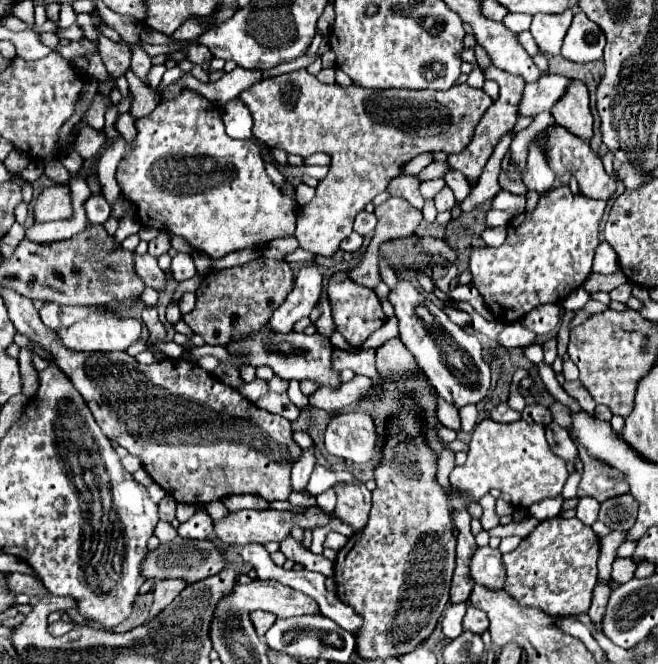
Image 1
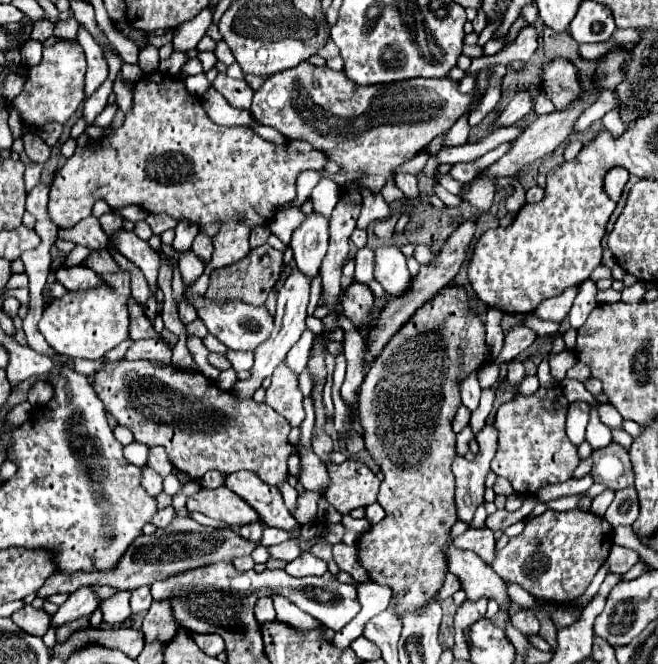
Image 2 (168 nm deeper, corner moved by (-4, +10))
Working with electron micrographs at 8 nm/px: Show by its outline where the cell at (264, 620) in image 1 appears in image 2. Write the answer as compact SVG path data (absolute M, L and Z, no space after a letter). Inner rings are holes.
M263 597L257 601L255 605L255 617L259 623L269 623L269 621L275 621L275 613L273 613L273 599L269 597Z

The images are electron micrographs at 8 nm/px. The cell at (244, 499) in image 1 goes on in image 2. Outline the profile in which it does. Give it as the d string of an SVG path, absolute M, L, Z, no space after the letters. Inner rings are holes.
M237 471L233 475L227 475L225 485L233 493L237 493L243 501L247 501L253 509L257 509L257 513L265 525L283 529L287 533L295 533L301 529L297 519L287 511L281 491L277 487L261 481L255 473Z

